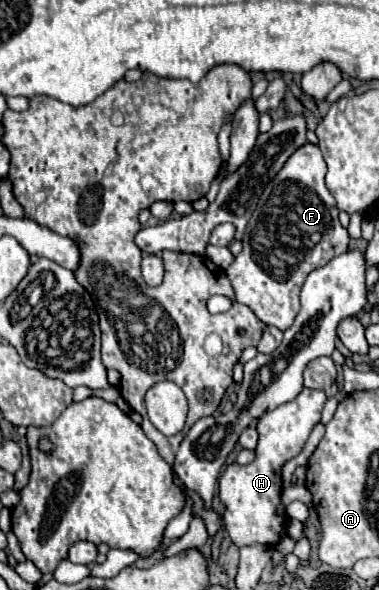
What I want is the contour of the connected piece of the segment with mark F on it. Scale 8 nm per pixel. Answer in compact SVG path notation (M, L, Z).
M314 143L302 145L302 149L296 149L290 155L290 161L278 171L274 181L266 185L262 191L262 197L258 199L258 205L246 225L244 239L242 239L242 253L234 259L234 263L226 269L228 279L232 281L236 301L242 305L248 305L260 321L266 325L274 325L280 331L286 331L300 309L300 289L304 285L304 279L310 275L310 271L326 265L334 257L348 251L348 231L338 221L338 209L332 193L326 189L324 183L326 177L326 163L322 157L322 151Z

